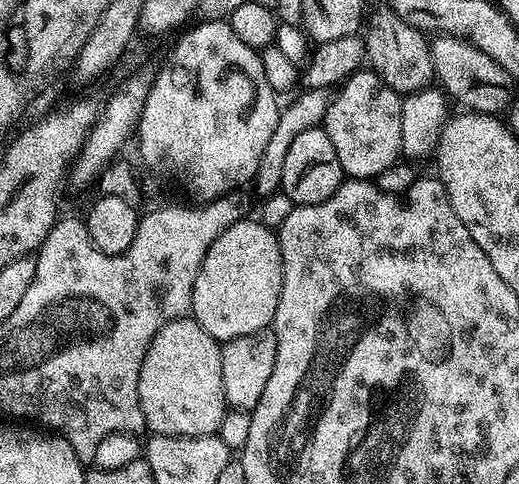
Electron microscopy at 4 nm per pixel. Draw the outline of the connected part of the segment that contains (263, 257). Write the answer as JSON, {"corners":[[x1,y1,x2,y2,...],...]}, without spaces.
{"corners":[[246,218,235,222,227,230,223,230,223,234,219,234,219,238,215,238,215,242,207,250,207,254,203,258,203,266,199,266,199,274,195,278,195,286,193,287,193,306,191,309,192,319,199,322,199,326,203,326,203,330,207,330,207,334,211,334,211,338,215,338,218,342,224,342,231,338,240,338,243,334,255,334,255,330,263,330,272,325,275,318,275,310,279,306,279,294,283,286,283,262,281,261,281,247,277,241,277,233,274,229,267,227,257,218]]}

